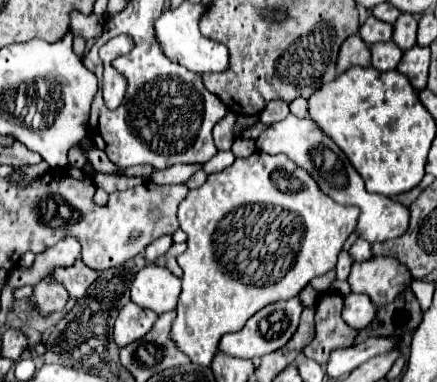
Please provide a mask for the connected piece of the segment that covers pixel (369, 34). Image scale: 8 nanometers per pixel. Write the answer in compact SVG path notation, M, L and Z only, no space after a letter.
M368 16L368 20L360 26L360 38L366 44L376 44L376 42L386 42L392 40L392 24L382 22L374 16Z

